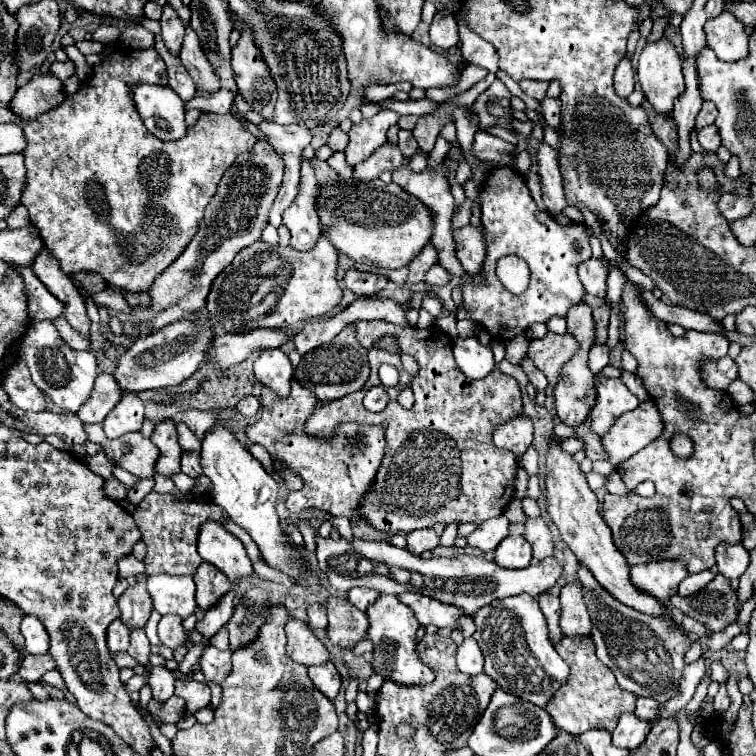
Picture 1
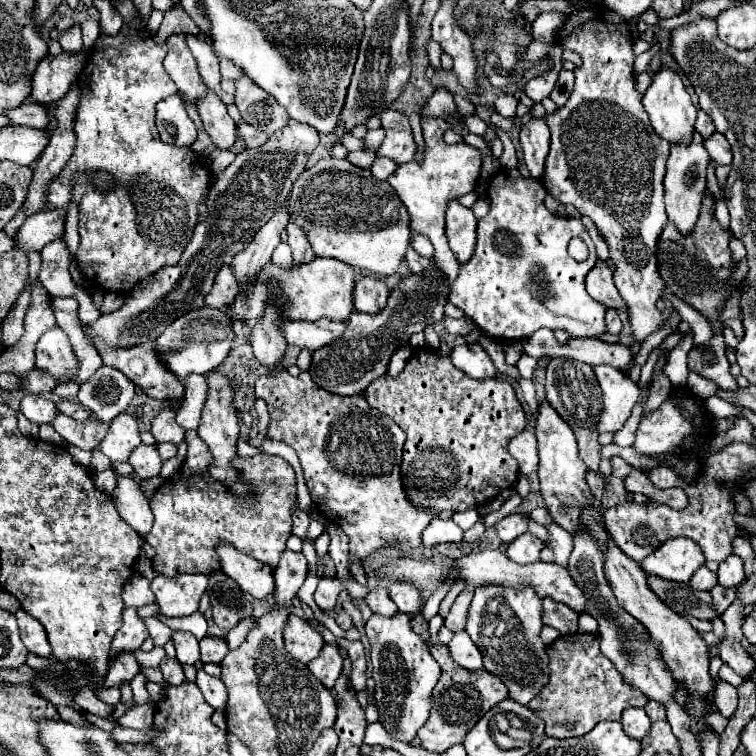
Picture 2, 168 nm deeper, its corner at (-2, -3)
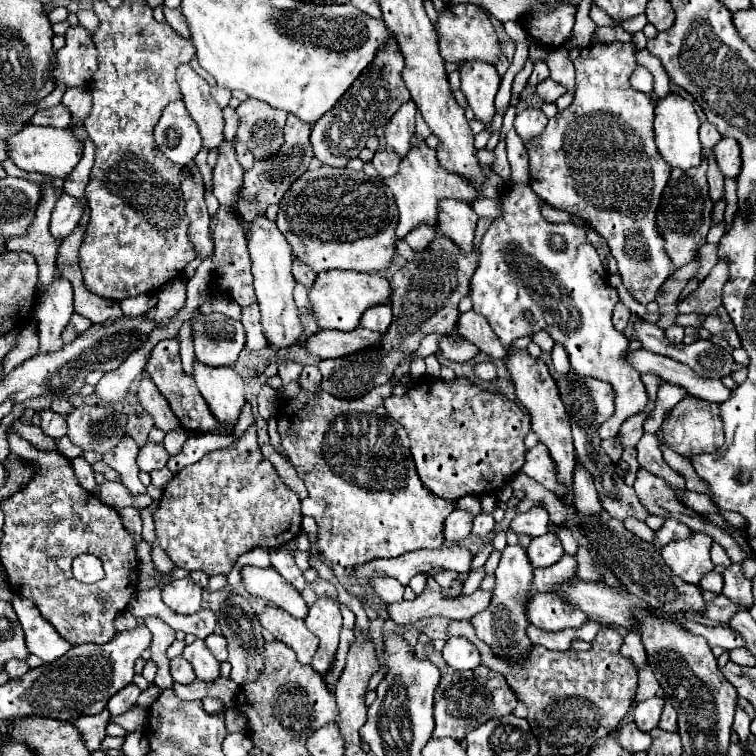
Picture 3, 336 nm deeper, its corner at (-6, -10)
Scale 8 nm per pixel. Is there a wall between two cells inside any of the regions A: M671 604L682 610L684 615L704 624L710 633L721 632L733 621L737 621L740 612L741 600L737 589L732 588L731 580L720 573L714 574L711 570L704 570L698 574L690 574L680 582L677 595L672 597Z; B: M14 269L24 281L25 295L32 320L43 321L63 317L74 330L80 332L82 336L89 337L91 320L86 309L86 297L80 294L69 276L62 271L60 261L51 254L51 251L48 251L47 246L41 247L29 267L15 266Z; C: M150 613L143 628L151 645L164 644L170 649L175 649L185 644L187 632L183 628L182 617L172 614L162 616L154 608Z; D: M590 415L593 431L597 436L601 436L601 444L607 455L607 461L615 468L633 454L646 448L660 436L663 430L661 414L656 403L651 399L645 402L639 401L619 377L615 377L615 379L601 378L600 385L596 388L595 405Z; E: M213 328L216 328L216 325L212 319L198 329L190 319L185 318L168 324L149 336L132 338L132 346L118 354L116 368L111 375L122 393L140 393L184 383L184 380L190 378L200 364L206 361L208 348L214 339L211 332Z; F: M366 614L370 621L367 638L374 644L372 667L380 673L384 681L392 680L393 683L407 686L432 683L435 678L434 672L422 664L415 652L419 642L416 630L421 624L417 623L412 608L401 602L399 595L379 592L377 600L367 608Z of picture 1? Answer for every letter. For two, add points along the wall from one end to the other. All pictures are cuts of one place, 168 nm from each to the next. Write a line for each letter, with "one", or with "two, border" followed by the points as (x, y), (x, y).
A: two, border (715, 574), (698, 591), (685, 596), (676, 595)
B: two, border (30, 265), (35, 275), (62, 304), (61, 316)
C: two, border (161, 615), (157, 622), (156, 632), (157, 637), (162, 643)
D: two, border (640, 401), (633, 409), (623, 413), (603, 436)
E: one
F: one

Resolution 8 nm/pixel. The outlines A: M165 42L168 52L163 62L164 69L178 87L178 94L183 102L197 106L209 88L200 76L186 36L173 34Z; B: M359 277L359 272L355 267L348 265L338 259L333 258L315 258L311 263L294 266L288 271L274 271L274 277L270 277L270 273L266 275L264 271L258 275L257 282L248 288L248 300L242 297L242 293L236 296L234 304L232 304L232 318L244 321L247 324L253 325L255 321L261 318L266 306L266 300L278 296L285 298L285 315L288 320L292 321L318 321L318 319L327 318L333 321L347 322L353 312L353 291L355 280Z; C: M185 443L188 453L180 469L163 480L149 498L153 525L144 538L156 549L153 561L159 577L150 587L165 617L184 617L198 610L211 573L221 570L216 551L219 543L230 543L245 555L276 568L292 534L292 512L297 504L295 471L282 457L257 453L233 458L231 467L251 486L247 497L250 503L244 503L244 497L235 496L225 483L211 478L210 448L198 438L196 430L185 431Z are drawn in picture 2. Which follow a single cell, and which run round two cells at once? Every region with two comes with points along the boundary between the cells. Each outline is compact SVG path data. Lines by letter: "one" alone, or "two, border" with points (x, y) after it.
A: one
B: one
C: two, border (159, 574), (162, 573), (166, 576), (173, 576), (179, 573), (210, 574)

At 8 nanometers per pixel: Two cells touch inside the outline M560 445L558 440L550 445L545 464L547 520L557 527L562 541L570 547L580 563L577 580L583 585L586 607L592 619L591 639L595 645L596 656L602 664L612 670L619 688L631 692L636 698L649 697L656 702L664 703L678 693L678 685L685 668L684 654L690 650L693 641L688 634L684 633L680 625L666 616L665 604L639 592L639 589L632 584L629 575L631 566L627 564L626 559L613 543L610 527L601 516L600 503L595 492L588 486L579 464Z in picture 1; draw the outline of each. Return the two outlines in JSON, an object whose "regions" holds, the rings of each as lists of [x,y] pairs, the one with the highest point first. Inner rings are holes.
{"regions":[[[[558,440],[550,445],[545,464],[547,470],[545,476],[547,520],[557,527],[562,541],[574,552],[580,565],[584,565],[592,573],[592,576],[595,576],[598,584],[605,588],[613,598],[643,614],[654,617],[666,616],[665,604],[661,604],[652,596],[639,592],[639,589],[632,584],[629,575],[631,566],[627,564],[626,559],[613,543],[610,527],[601,516],[600,503],[595,492],[588,486],[585,474],[580,471],[579,464],[560,445]]],[[[579,565],[577,580],[583,585],[586,607],[592,619],[591,639],[595,645],[596,656],[602,664],[612,670],[618,687],[631,692],[636,698],[649,697],[659,703],[664,703],[676,696],[683,668],[685,668],[684,654],[690,650],[693,643],[688,634],[684,633],[684,629],[668,616],[649,616],[633,610],[626,604],[621,604],[598,584],[595,576],[592,576],[584,565]]]]}

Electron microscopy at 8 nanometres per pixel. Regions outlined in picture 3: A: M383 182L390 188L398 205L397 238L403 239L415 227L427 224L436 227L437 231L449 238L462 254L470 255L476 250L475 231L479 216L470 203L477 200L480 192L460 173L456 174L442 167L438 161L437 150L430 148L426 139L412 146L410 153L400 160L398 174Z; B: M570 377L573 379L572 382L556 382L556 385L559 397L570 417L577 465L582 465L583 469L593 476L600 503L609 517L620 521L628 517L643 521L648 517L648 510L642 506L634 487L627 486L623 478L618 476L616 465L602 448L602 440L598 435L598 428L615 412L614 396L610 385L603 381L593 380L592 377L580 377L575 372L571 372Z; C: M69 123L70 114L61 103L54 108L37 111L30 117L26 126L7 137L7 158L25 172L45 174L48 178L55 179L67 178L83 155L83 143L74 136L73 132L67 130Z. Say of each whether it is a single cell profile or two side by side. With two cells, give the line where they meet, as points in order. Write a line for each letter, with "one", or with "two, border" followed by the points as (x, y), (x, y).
A: two, border (469, 203), (454, 198), (444, 199), (437, 211), (436, 227)
B: one
C: two, border (28, 123), (47, 126), (66, 129)

